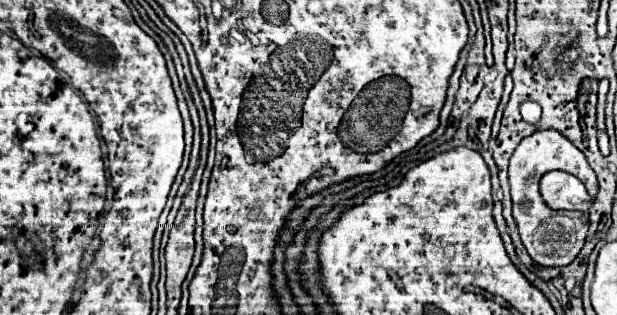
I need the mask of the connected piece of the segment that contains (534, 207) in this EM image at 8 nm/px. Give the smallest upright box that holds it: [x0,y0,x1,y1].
[509,131,597,267]

